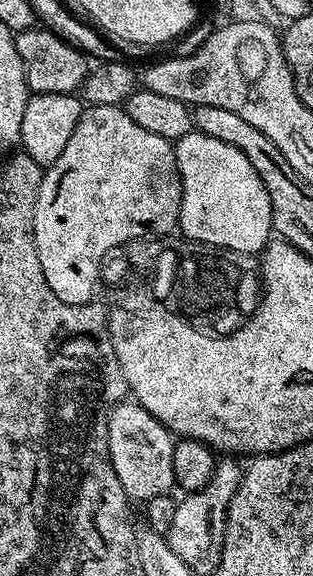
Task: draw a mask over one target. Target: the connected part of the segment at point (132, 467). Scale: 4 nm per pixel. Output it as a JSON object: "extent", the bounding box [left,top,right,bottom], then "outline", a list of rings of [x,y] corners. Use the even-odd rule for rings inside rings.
{"extent":[107,400,175,502],"outline":[[[132,400],[114,405],[107,422],[110,461],[127,497],[145,502],[152,497],[167,495],[175,485],[172,470],[173,435],[158,419]]]}

